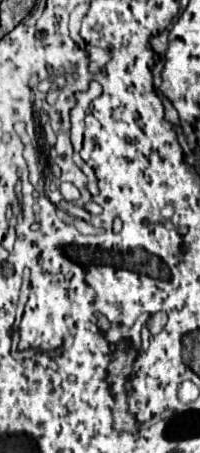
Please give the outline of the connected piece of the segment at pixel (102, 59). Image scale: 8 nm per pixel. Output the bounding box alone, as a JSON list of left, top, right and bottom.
[89,48,110,73]

